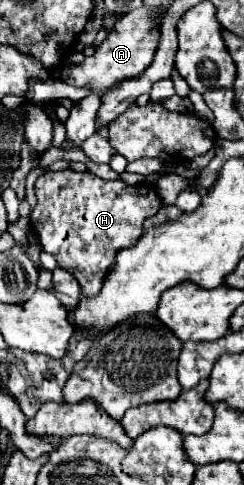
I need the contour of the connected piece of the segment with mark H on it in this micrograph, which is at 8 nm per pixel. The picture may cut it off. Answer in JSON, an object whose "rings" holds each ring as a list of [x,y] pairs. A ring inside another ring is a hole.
{"rings":[[[53,171],[35,183],[37,207],[31,211],[31,225],[41,247],[57,259],[61,269],[71,271],[81,285],[81,293],[97,295],[107,271],[115,265],[117,251],[131,247],[143,233],[143,223],[161,209],[161,197],[151,183],[127,185],[125,181],[105,181],[93,173]]]}

